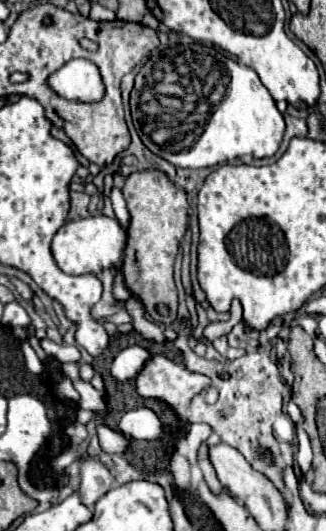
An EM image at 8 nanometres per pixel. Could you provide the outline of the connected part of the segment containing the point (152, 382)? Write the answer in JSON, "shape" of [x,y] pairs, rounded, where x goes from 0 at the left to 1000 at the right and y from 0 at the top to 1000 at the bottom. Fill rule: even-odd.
{"shape":[[[469,669],[414,710],[420,740],[433,748],[475,748],[506,755],[543,778],[549,793],[574,793],[574,759],[635,725],[641,714],[629,706],[586,702],[567,695],[567,687],[531,684],[500,669]]]}

